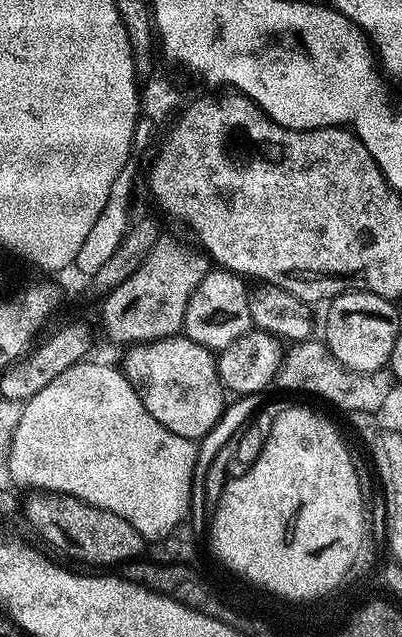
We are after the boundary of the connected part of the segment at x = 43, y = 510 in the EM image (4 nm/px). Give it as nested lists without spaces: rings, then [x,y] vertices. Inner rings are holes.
[[[43,492],[31,495],[31,500],[24,505],[25,523],[30,523],[52,547],[74,560],[83,560],[86,564],[115,564],[121,566],[127,560],[133,560],[143,555],[142,547],[144,541],[138,533],[124,518],[112,514],[108,510],[100,510],[83,500],[77,500],[74,496],[61,496],[59,492]]]

